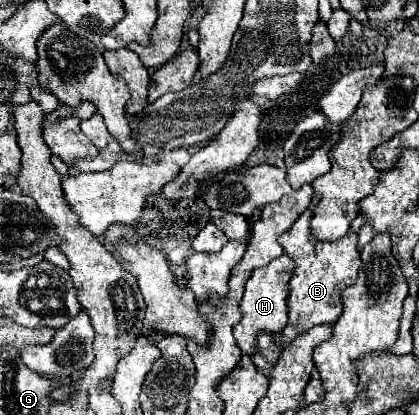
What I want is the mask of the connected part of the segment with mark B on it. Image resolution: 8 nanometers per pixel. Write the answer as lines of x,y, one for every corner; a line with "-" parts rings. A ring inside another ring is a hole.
312,209
304,211
296,223
278,237
278,243
284,247
284,253
296,263
290,277
290,295
288,295
288,325
282,331
282,345
288,347
292,341
316,325
334,325
342,315
342,291
356,281
360,267
360,253
356,249
356,233
344,235
340,241
316,241
310,233

